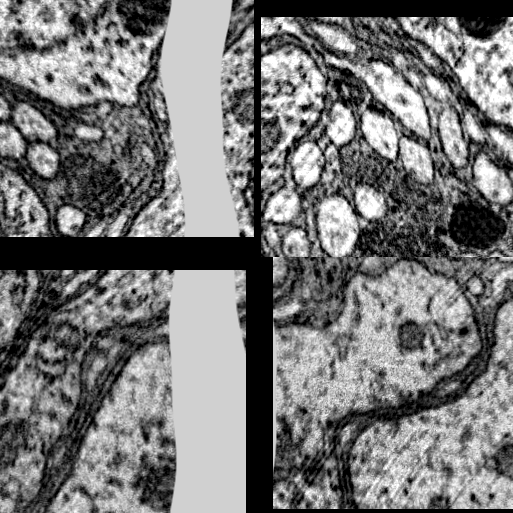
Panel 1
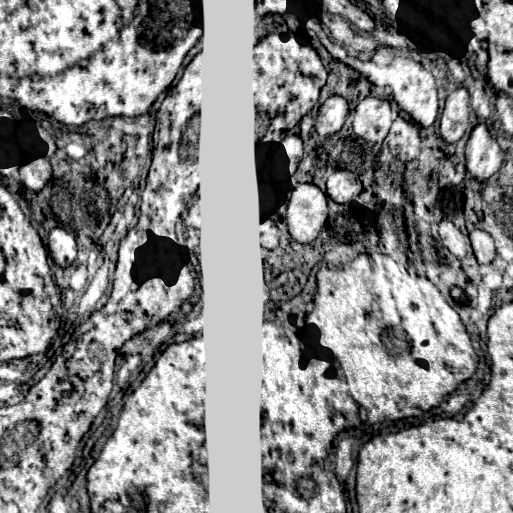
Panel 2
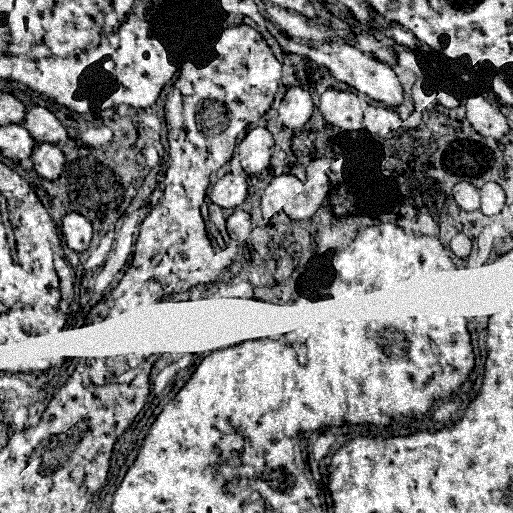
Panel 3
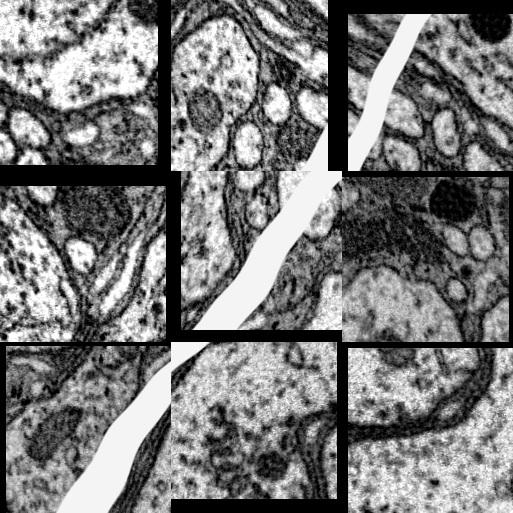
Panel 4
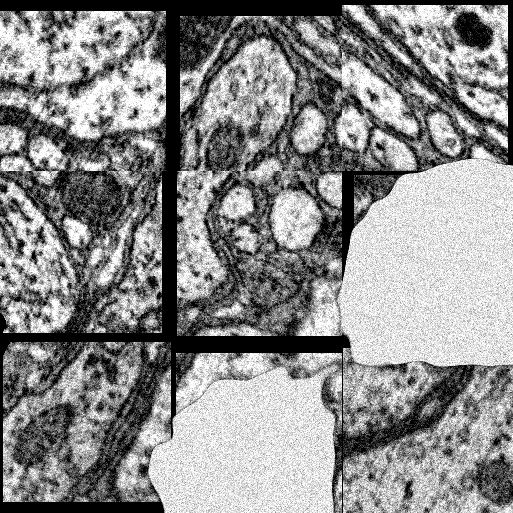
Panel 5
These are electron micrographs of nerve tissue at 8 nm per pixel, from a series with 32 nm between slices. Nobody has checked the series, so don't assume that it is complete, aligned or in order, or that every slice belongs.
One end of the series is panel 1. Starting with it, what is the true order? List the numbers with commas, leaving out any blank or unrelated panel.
1, 3, 4, 5, 2

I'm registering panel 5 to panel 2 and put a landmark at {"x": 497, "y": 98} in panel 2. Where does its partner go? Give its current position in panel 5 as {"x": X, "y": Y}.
{"x": 483, "y": 123}

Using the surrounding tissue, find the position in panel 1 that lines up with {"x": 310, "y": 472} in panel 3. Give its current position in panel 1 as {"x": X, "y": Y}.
{"x": 336, "y": 460}

